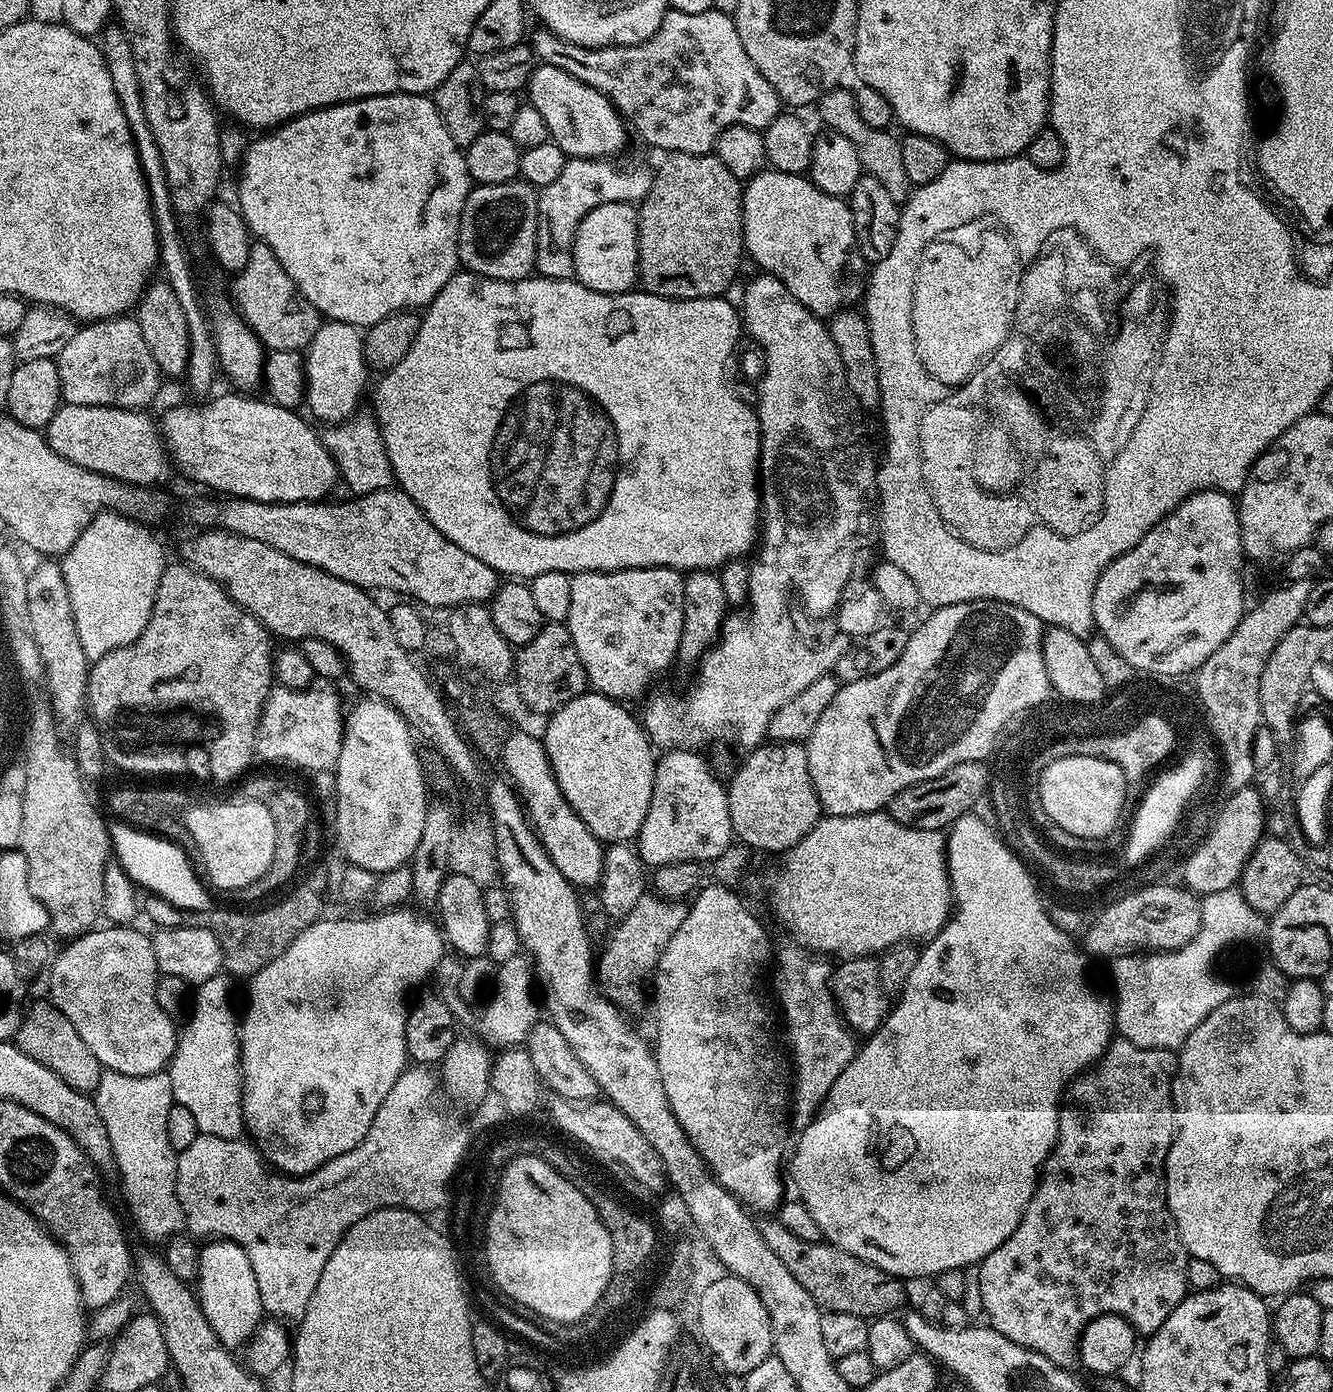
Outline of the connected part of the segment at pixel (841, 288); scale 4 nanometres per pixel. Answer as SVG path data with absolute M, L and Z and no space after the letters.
M771 170L752 177L743 185L743 190L744 250L750 260L752 256L760 270L780 280L782 286L786 286L786 290L790 290L790 294L802 302L802 306L821 318L831 318L863 297L865 285L862 277L866 272L866 261L858 250L852 211L841 197L818 190L818 186L807 175L795 176Z

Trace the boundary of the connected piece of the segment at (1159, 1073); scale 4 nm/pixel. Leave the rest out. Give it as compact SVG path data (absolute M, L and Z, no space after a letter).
M1123 1038L1113 1039L1108 1048L1104 1052L1104 1059L1095 1065L1091 1070L1081 1072L1075 1080L1072 1081L1066 1092L1066 1103L1060 1110L1060 1129L1056 1135L1056 1145L1052 1148L1052 1152L1048 1155L1048 1160L1044 1163L1044 1170L1040 1173L1040 1185L1036 1187L1030 1202L1024 1211L1022 1222L1018 1224L1014 1230L1014 1234L1010 1234L1010 1238L1006 1238L1006 1242L1002 1242L1002 1246L998 1246L998 1250L994 1250L990 1254L986 1254L986 1258L980 1261L978 1265L978 1275L980 1278L980 1289L982 1290L982 1306L984 1307L984 1316L987 1323L994 1329L998 1330L998 1334L1002 1334L1006 1338L1010 1338L1010 1342L1018 1342L1018 1346L1026 1346L1030 1350L1034 1350L1038 1354L1042 1354L1046 1358L1050 1358L1050 1362L1054 1362L1059 1368L1075 1369L1078 1364L1078 1349L1080 1346L1080 1335L1084 1333L1084 1328L1094 1318L1099 1316L1125 1316L1132 1323L1132 1327L1136 1329L1141 1337L1147 1338L1155 1334L1158 1326L1162 1326L1162 1322L1166 1322L1168 1315L1183 1302L1184 1297L1189 1295L1188 1279L1186 1278L1186 1266L1190 1259L1188 1251L1182 1246L1182 1242L1178 1238L1178 1230L1176 1224L1172 1220L1172 1215L1168 1209L1166 1202L1166 1182L1164 1181L1164 1163L1166 1162L1166 1154L1172 1145L1172 1139L1176 1137L1176 1108L1172 1105L1172 1082L1176 1078L1176 1062L1178 1056L1171 1048L1143 1048L1142 1046L1134 1046L1134 1042Z

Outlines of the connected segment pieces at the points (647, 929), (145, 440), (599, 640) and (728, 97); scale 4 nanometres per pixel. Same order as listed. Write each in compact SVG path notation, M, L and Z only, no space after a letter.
M645 894L638 898L634 910L609 931L608 939L602 944L604 953L598 956L598 983L613 1004L629 1010L646 1000L646 977L655 969L658 958L662 958L666 942L670 942L678 926L686 922L687 913L688 904L683 900L665 900L663 896Z
M61 403L60 409L44 429L44 437L50 450L54 450L54 454L66 458L66 462L74 462L74 466L82 466L103 476L113 476L123 484L137 484L139 488L152 488L160 486L160 483L167 478L170 457L164 447L157 421L151 420L148 414L147 411L139 408L78 406Z
M623 568L621 572L578 572L570 582L570 614L567 626L570 638L574 638L574 650L578 650L578 658L582 658L582 666L588 675L589 685L595 691L617 702L629 702L635 696L643 697L648 687L667 670L677 663L680 655L680 639L682 638L682 618L684 617L684 576L674 568Z
M670 10L662 18L662 26L658 26L658 30L653 36L637 44L614 46L613 48L578 46L574 42L566 42L562 38L558 38L549 28L540 26L537 29L537 32L532 36L532 40L530 36L530 47L536 53L537 61L540 64L558 66L558 70L566 70L566 74L574 74L574 78L578 78L578 82L586 82L586 86L594 86L594 90L598 90L598 94L606 97L620 111L620 117L624 119L625 125L635 135L637 132L650 147L661 148L661 153L681 152L682 154L698 154L699 156L709 155L715 149L718 134L722 134L722 130L726 130L726 126L741 124L742 126L750 126L751 128L762 130L766 126L770 126L770 122L774 122L774 118L780 115L782 111L780 96L774 90L774 86L770 86L770 82L766 82L766 78L758 70L758 66L754 66L754 62L750 62L750 54L746 54L746 46L742 46L742 38L738 38L735 19L727 12L709 10L702 14L686 14L685 12L673 12Z

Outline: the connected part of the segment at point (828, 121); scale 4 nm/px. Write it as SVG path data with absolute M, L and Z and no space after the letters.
M844 86L834 87L820 97L819 108L820 116L824 119L823 127L827 131L842 134L842 138L850 138L854 150L858 150L861 169L867 175L878 178L878 182L882 182L884 189L890 193L890 198L894 198L896 204L903 205L914 186L906 178L906 169L902 162L901 137L899 135L891 136L893 134L891 131L868 125L858 114L855 91L847 92Z

